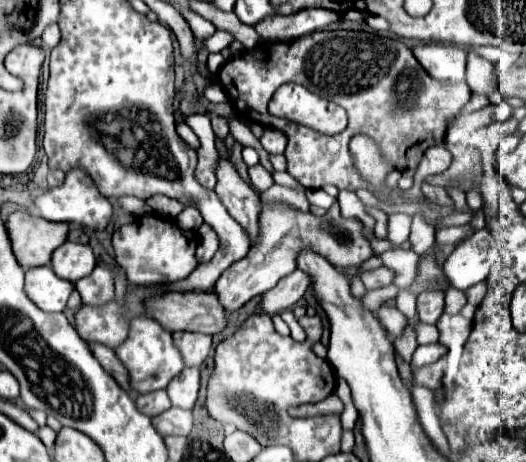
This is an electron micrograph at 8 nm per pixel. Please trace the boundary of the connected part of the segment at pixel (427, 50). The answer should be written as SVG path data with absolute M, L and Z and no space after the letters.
M416 44L412 48L416 60L436 76L436 80L464 80L466 50L454 44Z

